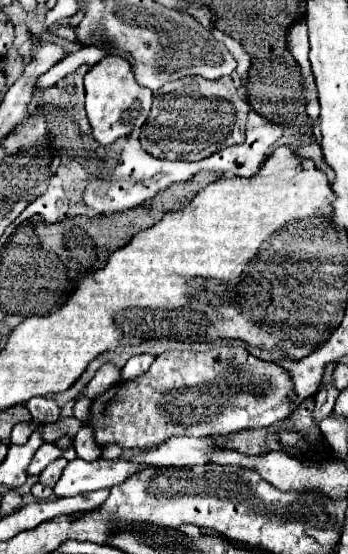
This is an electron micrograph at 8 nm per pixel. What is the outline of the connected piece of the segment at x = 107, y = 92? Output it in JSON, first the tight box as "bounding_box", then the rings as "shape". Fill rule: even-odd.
{"bounding_box":[84,56,154,146],"shape":[[[106,56],[96,66],[90,68],[84,76],[86,86],[86,112],[94,132],[94,138],[106,146],[116,142],[122,136],[128,136],[134,128],[140,128],[146,122],[154,94],[148,88],[140,88],[132,76],[132,68],[124,58]]]}

